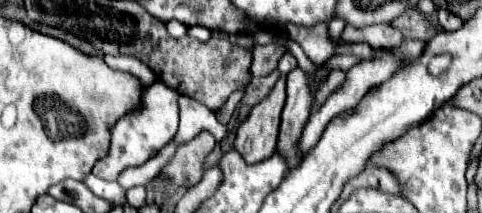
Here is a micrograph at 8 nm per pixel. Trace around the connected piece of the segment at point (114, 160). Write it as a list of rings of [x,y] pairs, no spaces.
[[[154,81],[150,87],[144,89],[142,95],[142,109],[136,109],[124,115],[112,127],[112,145],[104,159],[96,161],[92,173],[104,181],[116,181],[116,177],[126,167],[140,167],[150,157],[154,157],[164,145],[168,145],[176,131],[178,131],[178,93],[166,87],[162,81]]]

